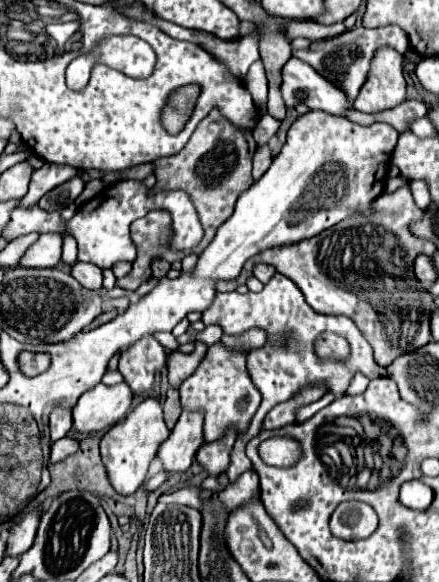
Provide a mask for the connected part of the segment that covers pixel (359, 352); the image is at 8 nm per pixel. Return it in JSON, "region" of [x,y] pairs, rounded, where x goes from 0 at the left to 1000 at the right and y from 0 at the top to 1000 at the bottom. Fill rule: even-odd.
{"region":[[[629,467],[610,488],[601,488],[597,502],[565,502],[565,505],[542,505],[542,502],[497,502],[483,526],[474,533],[465,533],[460,540],[460,553],[465,560],[501,560],[510,574],[524,577],[542,577],[569,564],[597,564],[606,570],[606,591],[590,600],[576,601],[560,629],[565,629],[565,646],[574,653],[574,660],[588,667],[588,674],[597,677],[597,691],[583,704],[583,711],[569,722],[565,739],[547,742],[528,777],[524,777],[524,801],[519,801],[519,821],[538,825],[538,818],[547,818],[547,811],[560,811],[574,804],[556,770],[560,759],[583,749],[597,735],[597,722],[601,715],[638,691],[661,687],[665,680],[674,680],[688,667],[702,667],[711,660],[738,660],[747,667],[747,674],[756,677],[788,677],[797,653],[806,649],[811,639],[825,639],[829,646],[847,649],[866,649],[879,646],[879,632],[861,629],[852,622],[847,612],[847,598],[834,588],[834,581],[825,581],[825,570],[811,564],[811,557],[788,546],[788,543],[738,543],[738,540],[720,540],[692,515],[692,505],[683,502],[683,495],[647,471]],[[733,570],[761,570],[784,577],[797,588],[797,612],[784,622],[761,622],[761,619],[729,619],[715,608],[715,584],[724,574]],[[620,577],[647,577],[647,591],[633,595],[620,588]]]}

